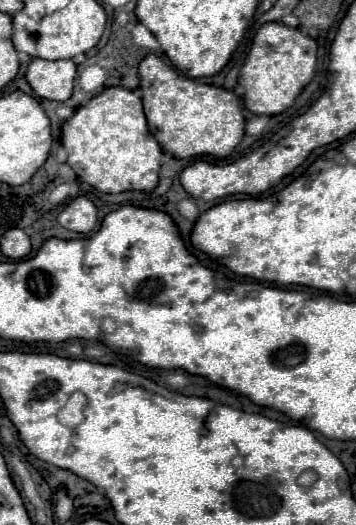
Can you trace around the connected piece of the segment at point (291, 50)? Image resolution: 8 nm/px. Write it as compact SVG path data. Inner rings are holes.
M280 22L264 24L252 42L250 58L240 72L240 78L250 78L246 86L246 108L252 114L280 114L294 104L300 90L312 80L316 68L316 42L304 36L300 30L284 26Z

